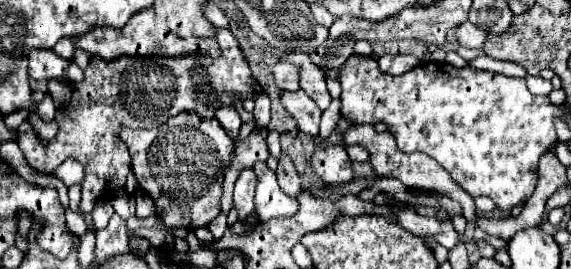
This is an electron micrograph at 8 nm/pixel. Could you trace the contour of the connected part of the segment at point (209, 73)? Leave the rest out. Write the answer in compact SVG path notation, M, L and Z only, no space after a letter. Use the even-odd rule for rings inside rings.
M215 29L215 39L221 49L221 55L217 59L203 53L189 53L189 55L177 55L177 57L121 55L113 61L103 61L101 57L93 57L85 69L85 81L73 83L73 97L69 105L57 111L55 121L59 123L59 133L55 139L47 141L47 145L39 145L39 141L35 141L37 135L33 131L33 125L29 121L21 123L17 131L17 143L27 157L27 163L41 173L53 173L59 167L59 163L63 163L67 157L75 157L85 169L81 211L91 213L97 199L123 189L125 179L131 173L131 157L125 155L127 149L119 137L119 127L153 129L157 125L163 125L169 117L181 111L195 111L199 117L213 117L215 109L231 107L235 99L241 99L241 101L255 99L255 95L263 91L263 89L257 89L259 83L255 81L233 33L229 29Z

